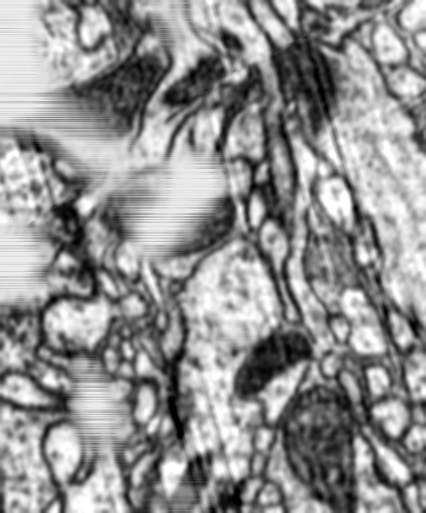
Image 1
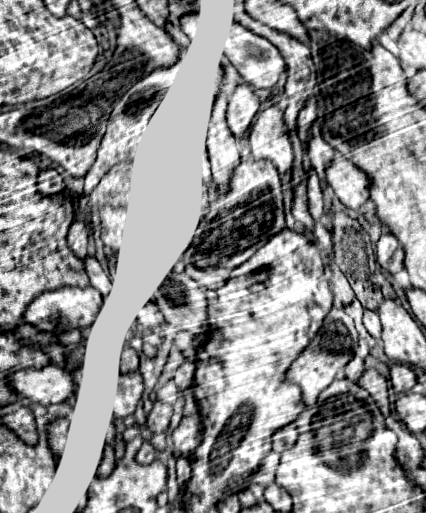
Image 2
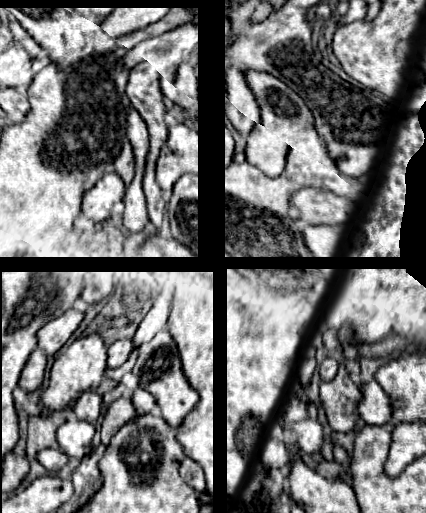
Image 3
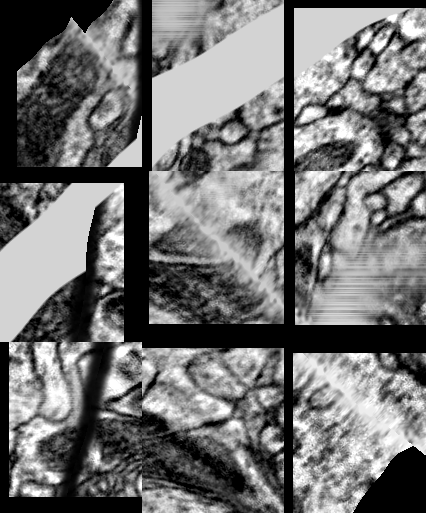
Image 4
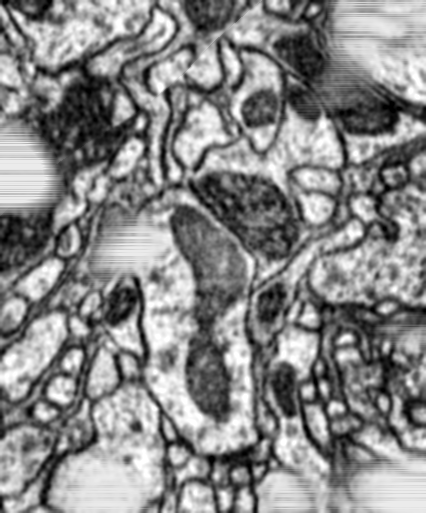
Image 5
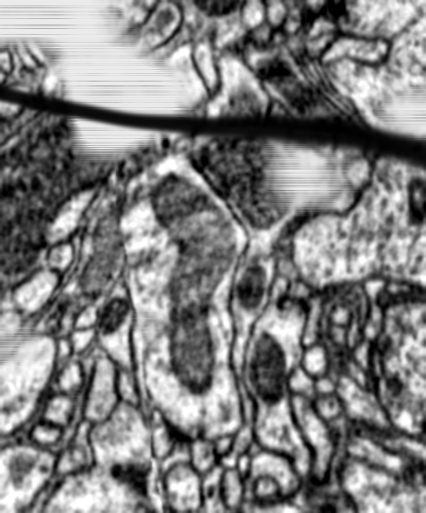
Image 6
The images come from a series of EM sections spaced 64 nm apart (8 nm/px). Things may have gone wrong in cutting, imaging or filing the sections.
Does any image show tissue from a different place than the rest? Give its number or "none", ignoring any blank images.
none

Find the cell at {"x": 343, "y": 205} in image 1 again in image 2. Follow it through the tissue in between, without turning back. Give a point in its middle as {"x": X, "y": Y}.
{"x": 352, "y": 189}

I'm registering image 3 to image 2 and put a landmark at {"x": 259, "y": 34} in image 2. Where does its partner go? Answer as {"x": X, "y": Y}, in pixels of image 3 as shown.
{"x": 158, "y": 29}

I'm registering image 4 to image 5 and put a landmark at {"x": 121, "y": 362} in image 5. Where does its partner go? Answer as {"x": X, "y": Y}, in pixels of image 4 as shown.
{"x": 233, "y": 132}

